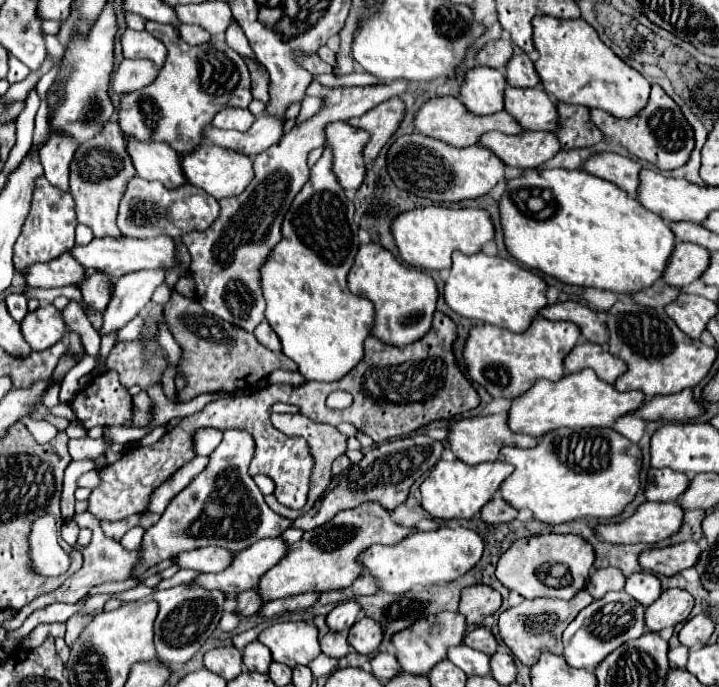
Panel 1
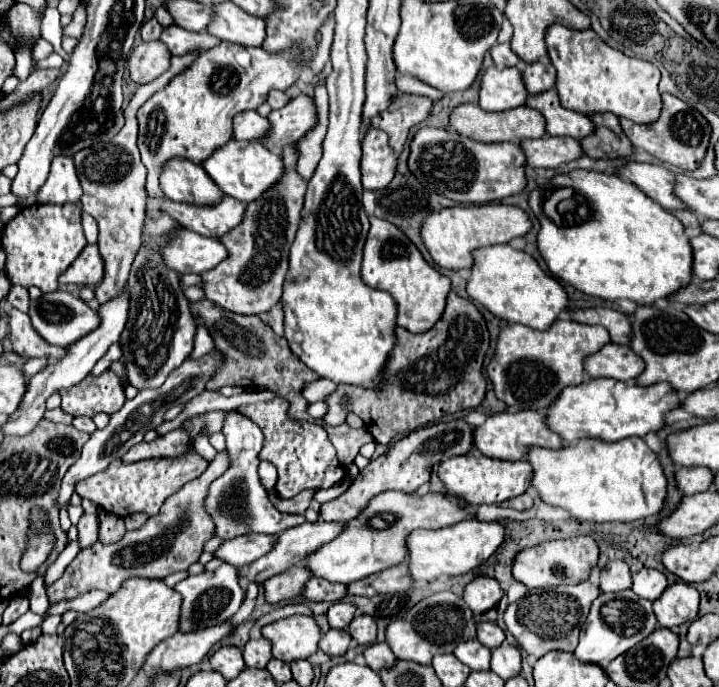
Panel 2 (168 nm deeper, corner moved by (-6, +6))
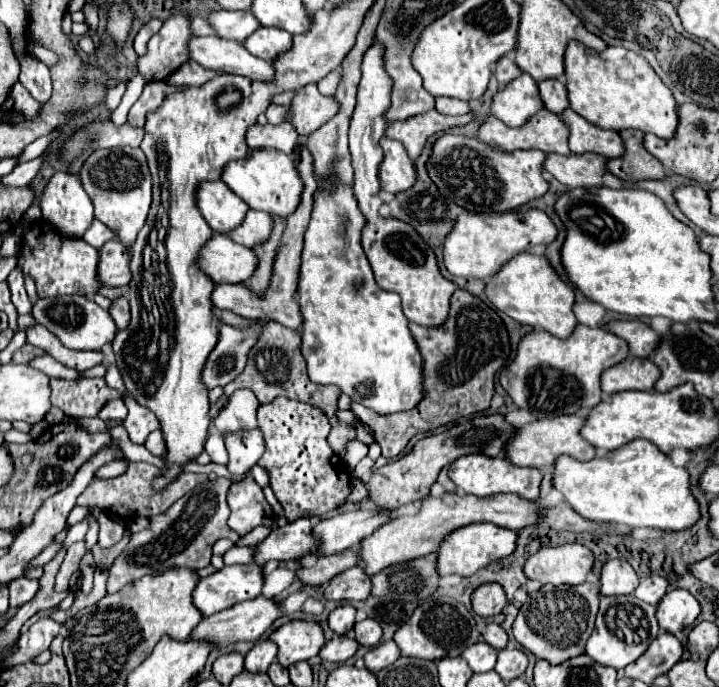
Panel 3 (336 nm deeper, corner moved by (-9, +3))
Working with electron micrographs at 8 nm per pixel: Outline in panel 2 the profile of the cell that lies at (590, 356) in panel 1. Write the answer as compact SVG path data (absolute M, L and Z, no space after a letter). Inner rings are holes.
M609 343L603 351L585 359L585 371L591 379L613 377L617 381L633 381L645 369L645 361L631 347Z

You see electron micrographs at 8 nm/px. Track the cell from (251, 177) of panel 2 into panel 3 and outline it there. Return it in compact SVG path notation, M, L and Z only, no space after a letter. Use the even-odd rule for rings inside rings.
M256 150L242 160L226 164L226 170L222 172L222 182L254 210L288 216L300 204L302 180L294 168L292 158L288 154L278 154L278 150Z

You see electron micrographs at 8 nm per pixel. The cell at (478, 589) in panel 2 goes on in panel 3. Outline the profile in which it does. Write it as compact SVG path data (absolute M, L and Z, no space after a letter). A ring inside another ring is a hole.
M482 584L472 594L472 610L478 616L494 616L500 614L506 606L506 592L498 584Z

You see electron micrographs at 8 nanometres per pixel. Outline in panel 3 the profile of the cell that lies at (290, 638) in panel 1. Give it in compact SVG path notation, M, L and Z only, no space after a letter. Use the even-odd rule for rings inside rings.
M290 620L270 634L278 646L278 662L290 666L316 656L324 646L324 632L314 620Z

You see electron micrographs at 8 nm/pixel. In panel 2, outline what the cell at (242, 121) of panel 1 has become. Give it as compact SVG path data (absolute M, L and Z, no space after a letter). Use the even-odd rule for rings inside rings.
M243 111L233 119L233 137L239 141L259 141L269 131L269 119L257 111Z

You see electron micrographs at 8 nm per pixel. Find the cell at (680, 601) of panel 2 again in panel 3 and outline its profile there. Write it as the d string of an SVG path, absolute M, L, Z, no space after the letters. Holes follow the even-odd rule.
M672 588L670 592L666 592L656 610L660 628L672 634L692 626L698 614L700 614L698 600L688 590L682 588Z

